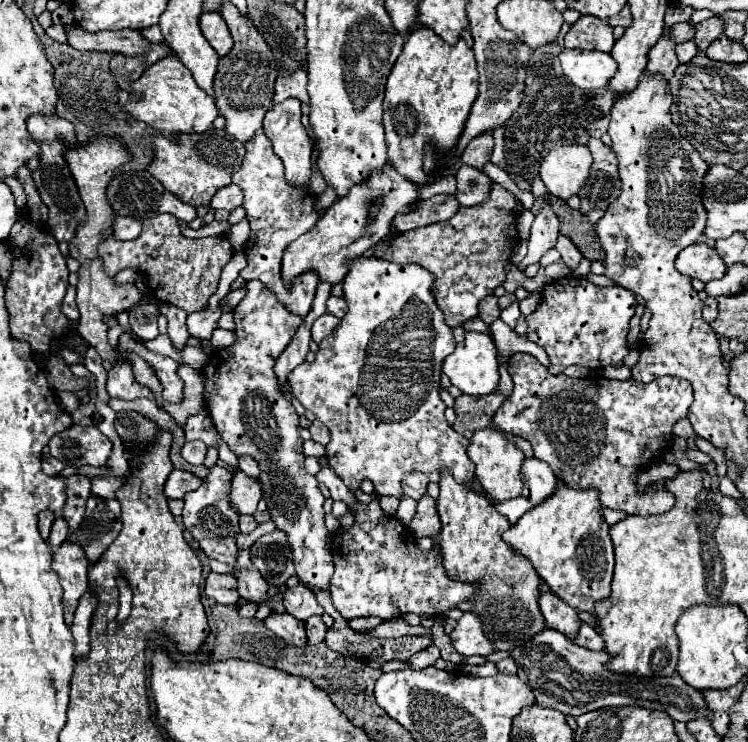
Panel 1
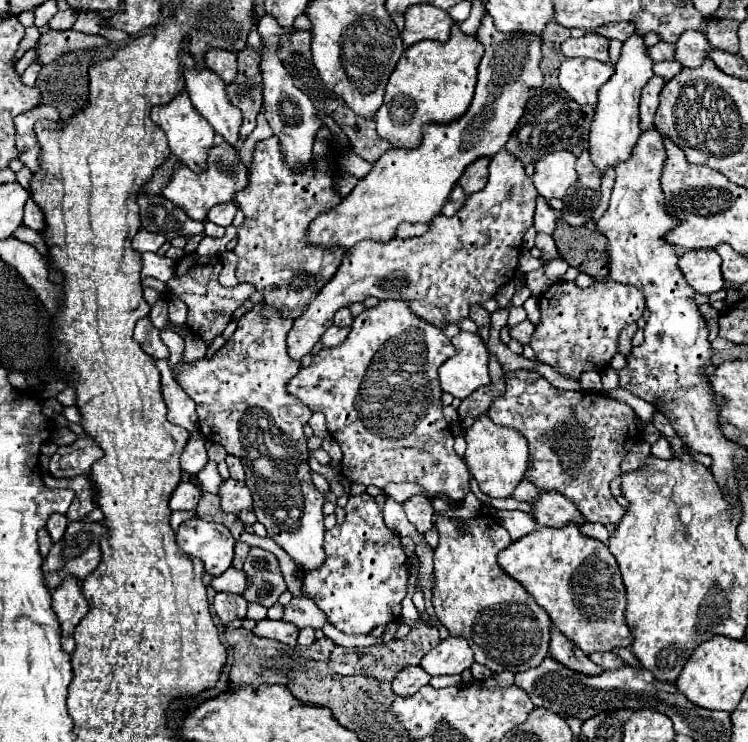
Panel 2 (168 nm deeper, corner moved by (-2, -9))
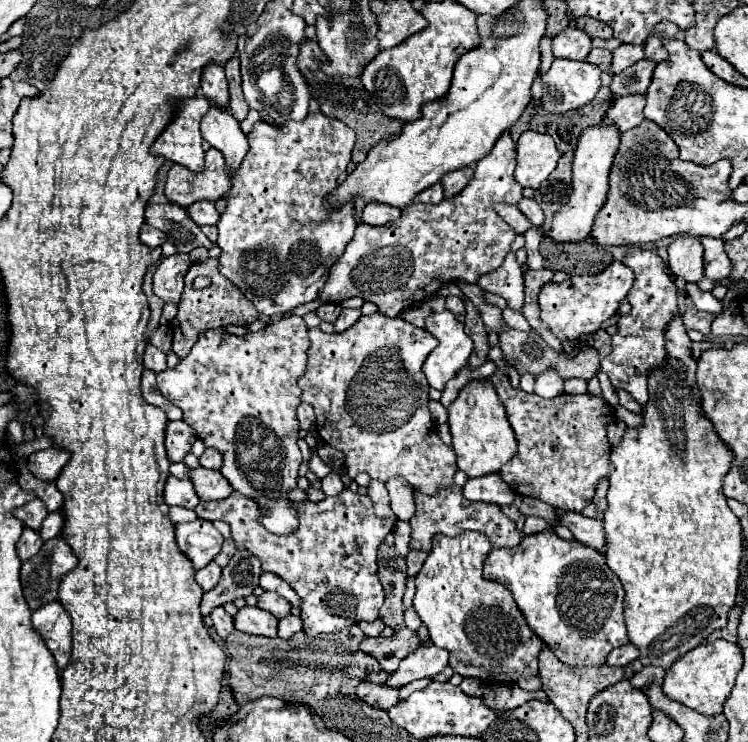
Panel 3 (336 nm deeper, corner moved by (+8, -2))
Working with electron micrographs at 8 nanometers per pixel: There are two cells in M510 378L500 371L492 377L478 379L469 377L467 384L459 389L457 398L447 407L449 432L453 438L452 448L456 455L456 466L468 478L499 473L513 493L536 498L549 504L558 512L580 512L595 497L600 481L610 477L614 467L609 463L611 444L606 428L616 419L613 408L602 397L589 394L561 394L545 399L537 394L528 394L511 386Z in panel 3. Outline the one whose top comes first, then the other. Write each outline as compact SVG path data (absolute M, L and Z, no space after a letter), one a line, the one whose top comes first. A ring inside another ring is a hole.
M500 371L490 377L490 383L496 388L501 399L507 419L510 422L517 440L517 452L512 460L501 466L498 473L507 483L513 493L519 496L536 498L549 504L558 512L580 512L586 508L595 497L600 481L610 477L614 467L609 463L611 444L609 443L606 428L609 422L616 419L613 408L602 397L589 396L589 394L572 395L561 394L556 398L545 399L537 394L528 394L523 390L511 386L510 378Z
M469 377L467 384L459 389L457 398L446 409L446 423L453 438L452 448L456 455L456 466L465 472L468 478L498 473L503 464L515 457L517 440L496 388L490 383L490 377Z

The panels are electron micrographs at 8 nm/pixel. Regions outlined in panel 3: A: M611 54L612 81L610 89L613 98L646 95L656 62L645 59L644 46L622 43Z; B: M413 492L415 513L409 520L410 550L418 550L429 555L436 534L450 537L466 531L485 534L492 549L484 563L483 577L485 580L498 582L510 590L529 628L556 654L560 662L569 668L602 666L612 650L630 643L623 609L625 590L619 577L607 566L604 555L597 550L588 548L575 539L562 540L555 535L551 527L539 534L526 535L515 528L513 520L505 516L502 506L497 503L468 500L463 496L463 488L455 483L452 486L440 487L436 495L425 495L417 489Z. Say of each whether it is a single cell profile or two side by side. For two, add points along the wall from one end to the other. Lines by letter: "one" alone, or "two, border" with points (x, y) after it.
A: two, border (644, 59), (638, 59), (620, 72), (612, 73)
B: two, border (525, 534), (514, 547), (492, 548)

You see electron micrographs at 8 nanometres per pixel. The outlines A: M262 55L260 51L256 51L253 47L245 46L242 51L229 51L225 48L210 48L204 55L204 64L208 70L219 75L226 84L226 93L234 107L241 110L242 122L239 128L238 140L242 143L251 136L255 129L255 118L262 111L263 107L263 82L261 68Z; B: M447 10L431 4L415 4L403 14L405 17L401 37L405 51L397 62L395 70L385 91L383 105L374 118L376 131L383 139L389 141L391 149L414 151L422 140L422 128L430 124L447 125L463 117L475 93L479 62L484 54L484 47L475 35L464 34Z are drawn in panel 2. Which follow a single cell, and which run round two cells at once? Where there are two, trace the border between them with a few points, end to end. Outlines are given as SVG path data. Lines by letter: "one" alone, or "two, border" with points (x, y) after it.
A: two, border (236, 54), (236, 75), (232, 81), (226, 84)
B: two, border (456, 23), (444, 42), (423, 39), (405, 48)

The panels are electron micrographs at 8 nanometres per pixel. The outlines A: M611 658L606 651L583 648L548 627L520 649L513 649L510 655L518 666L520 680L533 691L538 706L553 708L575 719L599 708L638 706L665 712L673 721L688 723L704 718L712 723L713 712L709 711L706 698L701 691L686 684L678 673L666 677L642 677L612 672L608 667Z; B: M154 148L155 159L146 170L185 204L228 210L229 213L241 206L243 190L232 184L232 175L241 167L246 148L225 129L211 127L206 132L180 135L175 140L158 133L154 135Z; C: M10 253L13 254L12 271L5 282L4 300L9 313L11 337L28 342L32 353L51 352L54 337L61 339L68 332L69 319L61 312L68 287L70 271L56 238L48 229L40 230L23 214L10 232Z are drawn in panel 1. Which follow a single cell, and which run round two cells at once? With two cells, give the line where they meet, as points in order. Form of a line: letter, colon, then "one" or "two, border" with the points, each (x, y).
A: one
B: two, border (231, 184), (220, 188), (212, 196), (208, 203), (209, 206)
C: one

